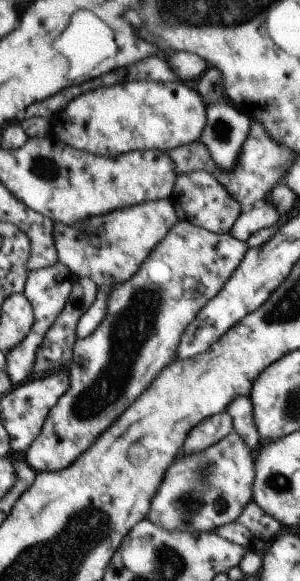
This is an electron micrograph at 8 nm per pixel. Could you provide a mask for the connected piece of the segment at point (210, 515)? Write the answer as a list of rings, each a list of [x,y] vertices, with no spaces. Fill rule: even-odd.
[[[234,430],[206,451],[191,455],[181,453],[171,463],[147,518],[168,531],[185,531],[196,535],[202,532],[213,533],[219,527],[234,523],[246,510],[247,505],[254,502],[255,479],[256,454],[253,454],[244,438]]]

